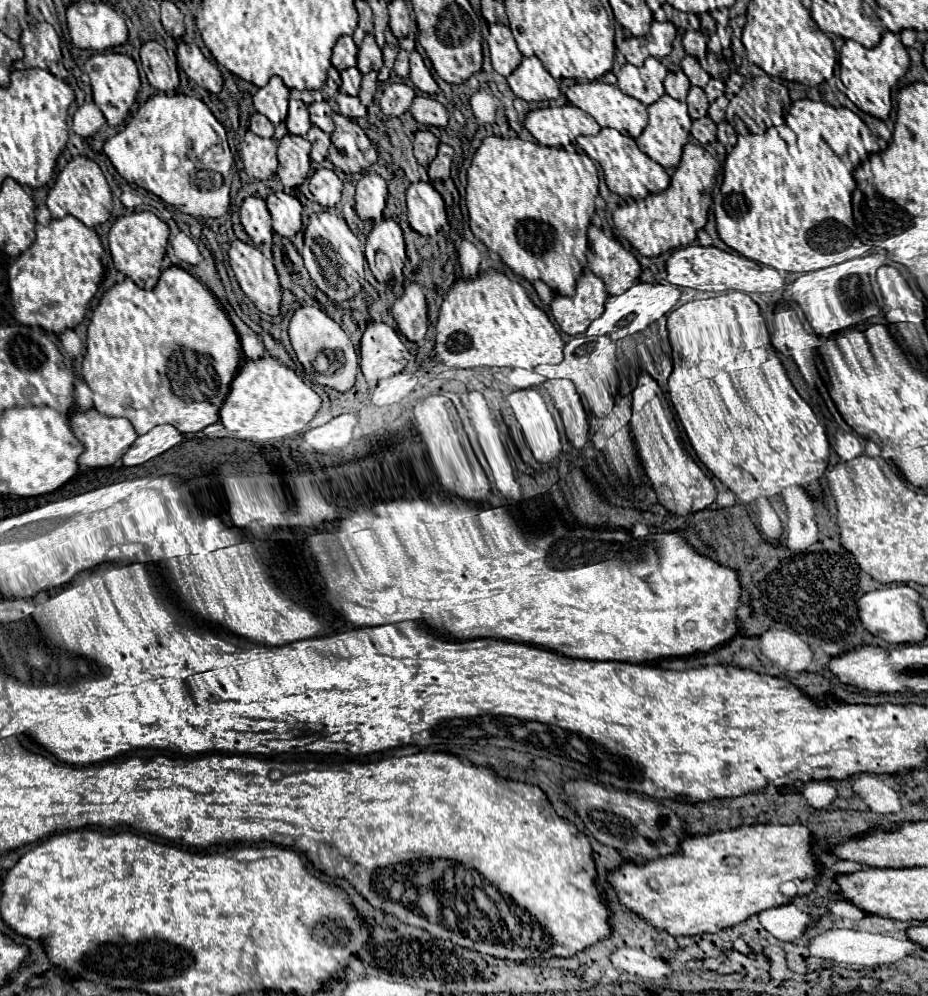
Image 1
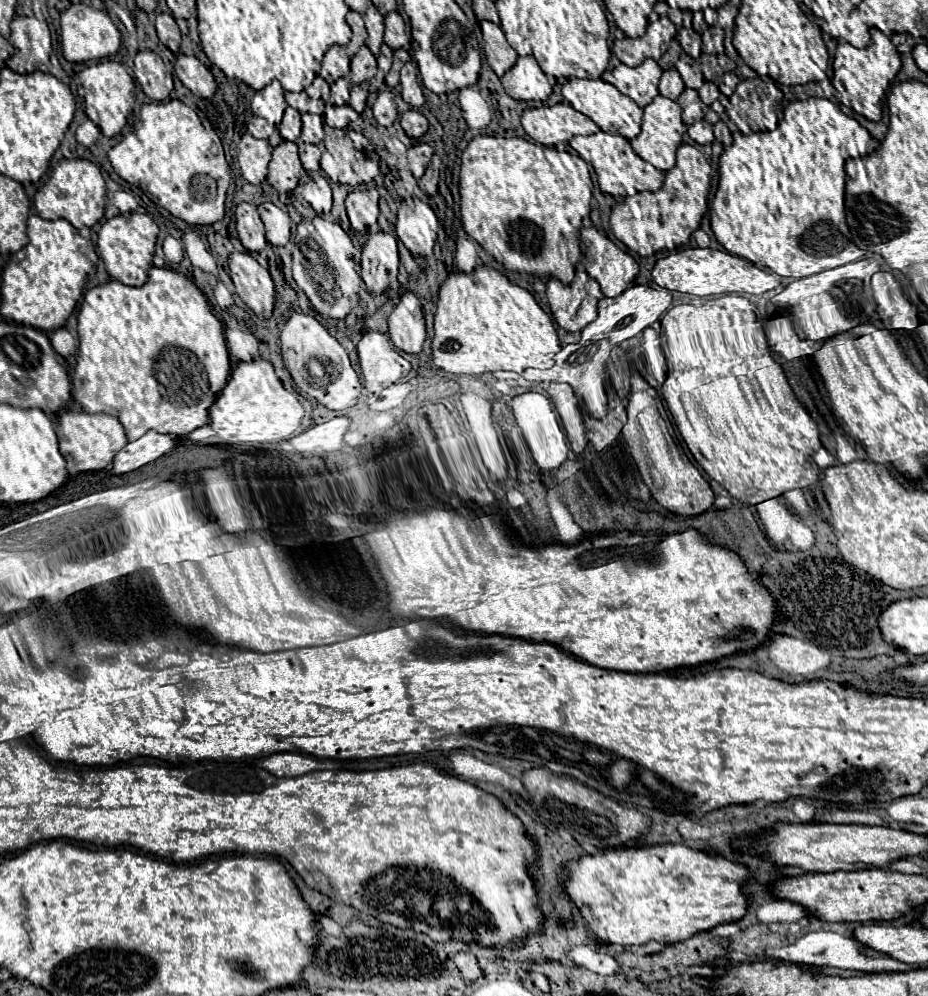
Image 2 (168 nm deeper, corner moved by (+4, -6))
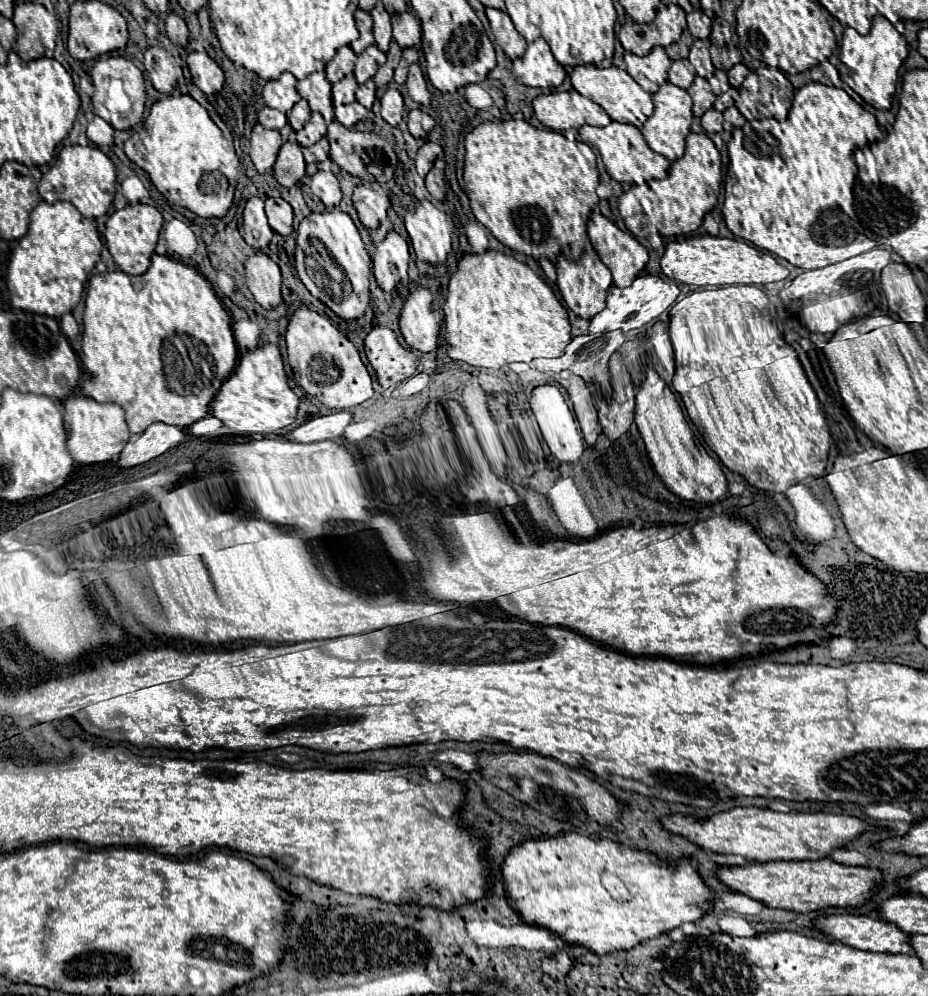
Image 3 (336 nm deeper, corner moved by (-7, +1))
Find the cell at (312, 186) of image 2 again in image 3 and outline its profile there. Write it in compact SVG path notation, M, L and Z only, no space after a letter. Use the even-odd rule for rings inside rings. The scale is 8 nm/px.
M318 170L314 176L312 176L312 192L324 202L324 206L328 210L334 210L338 208L340 200L342 200L342 192L340 192L340 184L338 184L338 178L332 174L332 172L322 172Z

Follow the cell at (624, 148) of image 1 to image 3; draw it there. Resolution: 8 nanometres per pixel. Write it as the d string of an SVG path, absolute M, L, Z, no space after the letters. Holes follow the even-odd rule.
M610 122L608 126L596 127L584 124L579 128L578 134L582 142L588 144L591 148L596 148L602 156L602 162L606 166L606 172L616 180L616 182L634 182L634 184L642 184L646 180L654 180L654 178L664 178L668 174L668 166L670 162L656 154L654 150L650 150L650 146L646 144L642 132L632 126L632 124L620 124L620 122Z

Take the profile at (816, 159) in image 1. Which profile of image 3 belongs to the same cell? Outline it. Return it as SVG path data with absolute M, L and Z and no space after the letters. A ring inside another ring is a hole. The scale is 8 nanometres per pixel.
M820 82L804 84L796 90L786 120L753 120L747 121L742 128L734 128L728 142L730 166L724 182L726 198L722 207L728 230L802 270L824 268L872 250L876 242L864 236L854 212L852 186L858 168L852 160L852 150L883 138L876 117L856 104L844 90ZM766 140L774 140L776 145L770 146Z

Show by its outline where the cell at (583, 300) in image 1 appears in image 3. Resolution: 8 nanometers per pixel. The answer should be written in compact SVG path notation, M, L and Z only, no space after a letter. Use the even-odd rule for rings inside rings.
M586 248L578 260L568 260L566 256L560 254L556 260L556 270L558 270L558 290L566 306L574 314L590 320L592 316L596 316L600 310L606 308L606 290L612 286L612 274L592 248Z

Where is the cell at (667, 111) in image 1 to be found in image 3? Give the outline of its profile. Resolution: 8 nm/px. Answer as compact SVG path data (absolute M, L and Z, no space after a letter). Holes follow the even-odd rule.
M664 82L660 90L654 94L654 114L644 122L642 134L648 142L648 146L662 154L664 158L678 160L684 154L684 138L690 134L690 124L692 124L692 100L690 94L670 82Z

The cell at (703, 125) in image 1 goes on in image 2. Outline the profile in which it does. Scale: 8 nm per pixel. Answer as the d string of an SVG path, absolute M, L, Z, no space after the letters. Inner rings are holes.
M705 119L689 125L687 133L689 133L689 137L691 137L695 143L699 143L699 145L713 143L713 139L715 139L715 137L713 137L713 125L709 125Z

